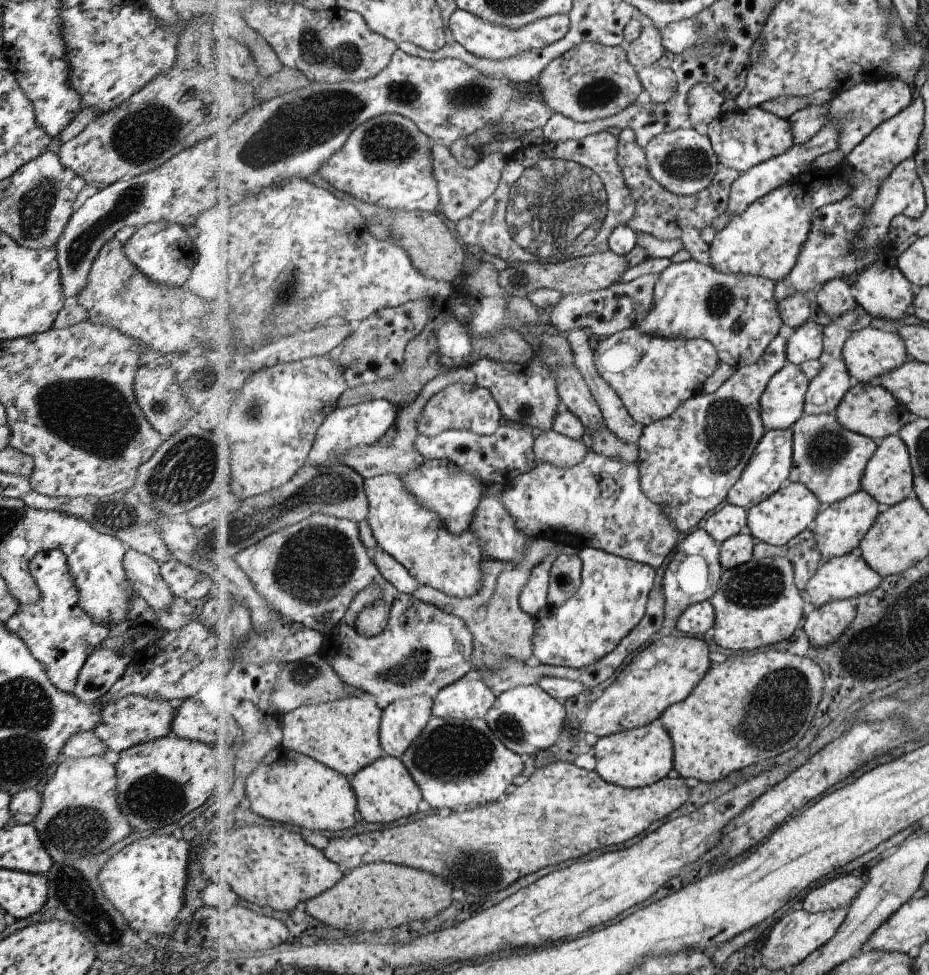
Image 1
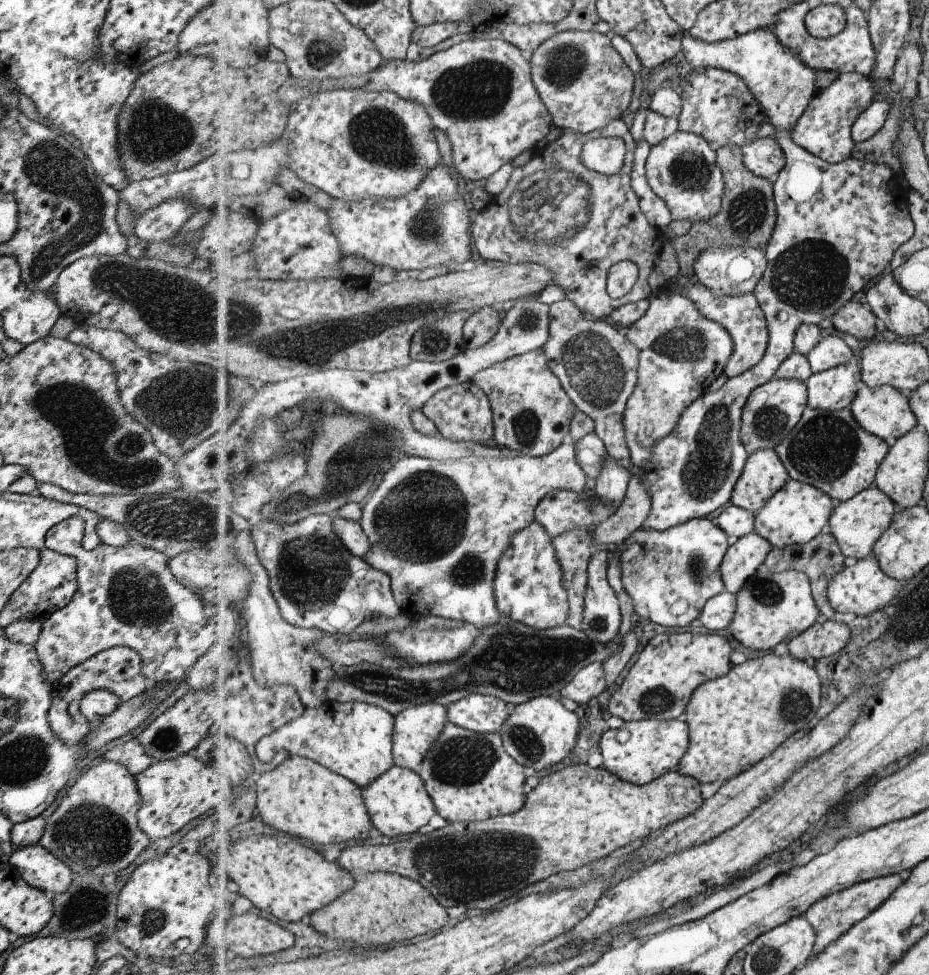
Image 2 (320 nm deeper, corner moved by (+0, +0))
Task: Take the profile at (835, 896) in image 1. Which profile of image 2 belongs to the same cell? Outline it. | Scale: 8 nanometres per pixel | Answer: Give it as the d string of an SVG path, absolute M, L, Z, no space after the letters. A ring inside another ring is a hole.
M898 873L877 877L817 901L805 914L806 919L816 929L816 943L813 955L823 952L825 947L835 943L837 939L849 932L857 923L864 921L873 911L876 911L884 902L887 902L905 881L903 876Z

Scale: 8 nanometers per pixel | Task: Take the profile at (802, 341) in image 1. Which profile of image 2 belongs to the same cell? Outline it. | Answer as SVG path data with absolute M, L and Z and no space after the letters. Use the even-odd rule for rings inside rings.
M831 335L821 339L821 342L807 356L812 364L814 374L842 364L855 362L853 350L845 342L839 336Z

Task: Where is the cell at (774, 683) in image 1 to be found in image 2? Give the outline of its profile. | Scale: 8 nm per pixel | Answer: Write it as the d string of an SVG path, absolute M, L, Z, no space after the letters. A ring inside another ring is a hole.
M769 651L742 665L734 665L729 674L702 684L693 693L682 717L690 726L690 743L679 771L696 777L702 784L719 779L731 780L771 756L795 732L811 728L821 703L822 680L817 668L795 658L790 652L775 656Z

